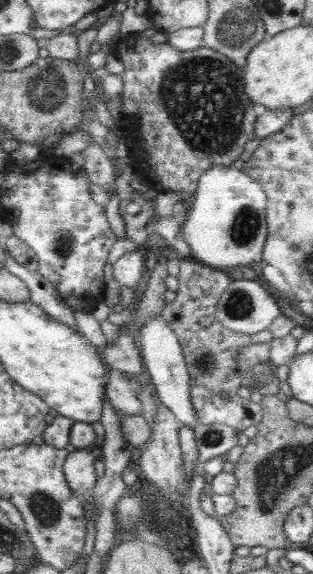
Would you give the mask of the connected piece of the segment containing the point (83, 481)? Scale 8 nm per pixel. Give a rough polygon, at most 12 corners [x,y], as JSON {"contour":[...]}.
{"contour":[[75,449],[64,463],[68,484],[77,496],[91,492],[99,477],[97,457]]}

